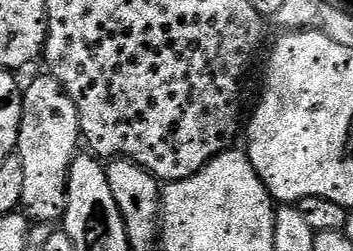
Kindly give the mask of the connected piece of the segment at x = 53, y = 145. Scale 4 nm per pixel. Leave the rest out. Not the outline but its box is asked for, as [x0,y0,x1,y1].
[16,72,82,224]

